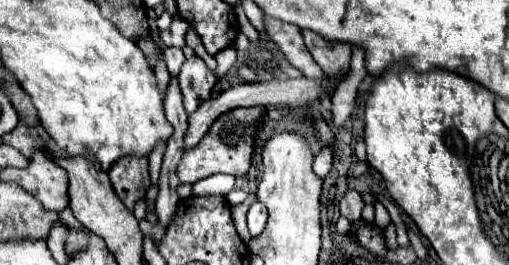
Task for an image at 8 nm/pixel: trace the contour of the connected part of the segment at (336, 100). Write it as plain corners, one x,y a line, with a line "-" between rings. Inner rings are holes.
354,47
350,75
336,85
336,91
332,95
332,121
336,131
350,117
354,109
354,101
356,101
356,89
360,81
366,77
366,69
362,67
362,57
364,57
364,51
360,47

